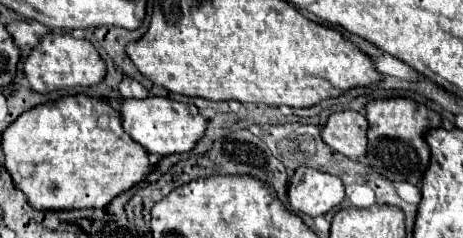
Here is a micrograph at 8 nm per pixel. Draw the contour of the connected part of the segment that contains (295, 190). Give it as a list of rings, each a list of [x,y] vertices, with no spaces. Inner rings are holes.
[[[297,168],[289,182],[289,204],[295,212],[323,216],[345,198],[341,178],[315,168]]]

